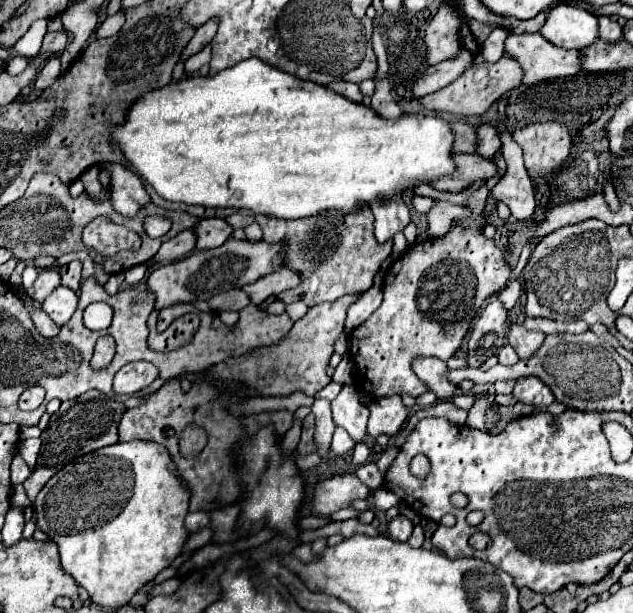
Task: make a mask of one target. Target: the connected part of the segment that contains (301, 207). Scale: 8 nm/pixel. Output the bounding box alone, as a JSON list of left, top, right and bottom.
[113,59,455,219]

